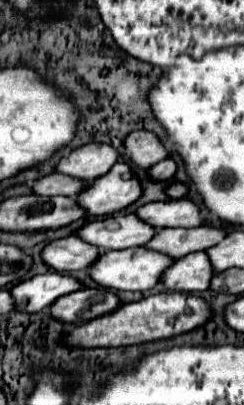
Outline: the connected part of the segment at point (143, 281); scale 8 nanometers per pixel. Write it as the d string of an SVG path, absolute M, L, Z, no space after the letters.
M131 247L131 249L121 249L121 251L105 251L89 269L91 277L95 283L113 289L113 291L147 291L159 285L159 277L163 277L165 265L173 263L175 259L151 251L147 247Z

